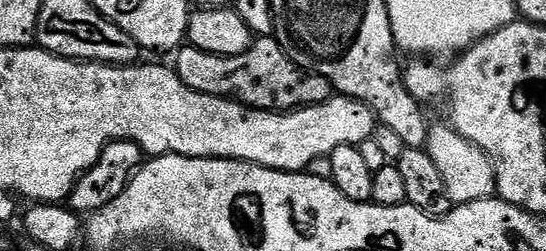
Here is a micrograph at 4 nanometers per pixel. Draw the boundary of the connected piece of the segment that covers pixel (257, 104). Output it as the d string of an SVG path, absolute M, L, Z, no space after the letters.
M273 37L254 38L252 45L238 55L216 55L185 45L176 52L175 58L175 70L183 85L199 93L234 99L255 111L296 111L299 107L319 105L335 95L327 77L295 65Z

